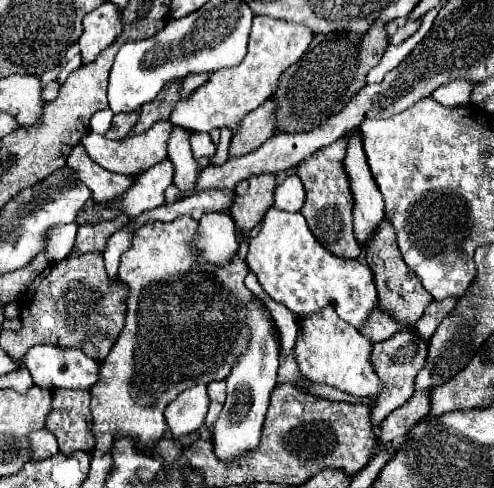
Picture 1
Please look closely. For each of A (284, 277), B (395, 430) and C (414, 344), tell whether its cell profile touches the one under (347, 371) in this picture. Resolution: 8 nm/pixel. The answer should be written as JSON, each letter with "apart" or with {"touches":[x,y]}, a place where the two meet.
{"A":{"touches":[336,315]},"B":"apart","C":{"touches":[375,371]}}

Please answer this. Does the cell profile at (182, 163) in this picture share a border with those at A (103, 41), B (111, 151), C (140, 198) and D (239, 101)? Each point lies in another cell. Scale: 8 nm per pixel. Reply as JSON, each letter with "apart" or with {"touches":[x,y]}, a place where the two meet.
{"A":"apart","B":{"touches":[168,142]},"C":{"touches":[173,169]},"D":{"touches":[183,128]}}

